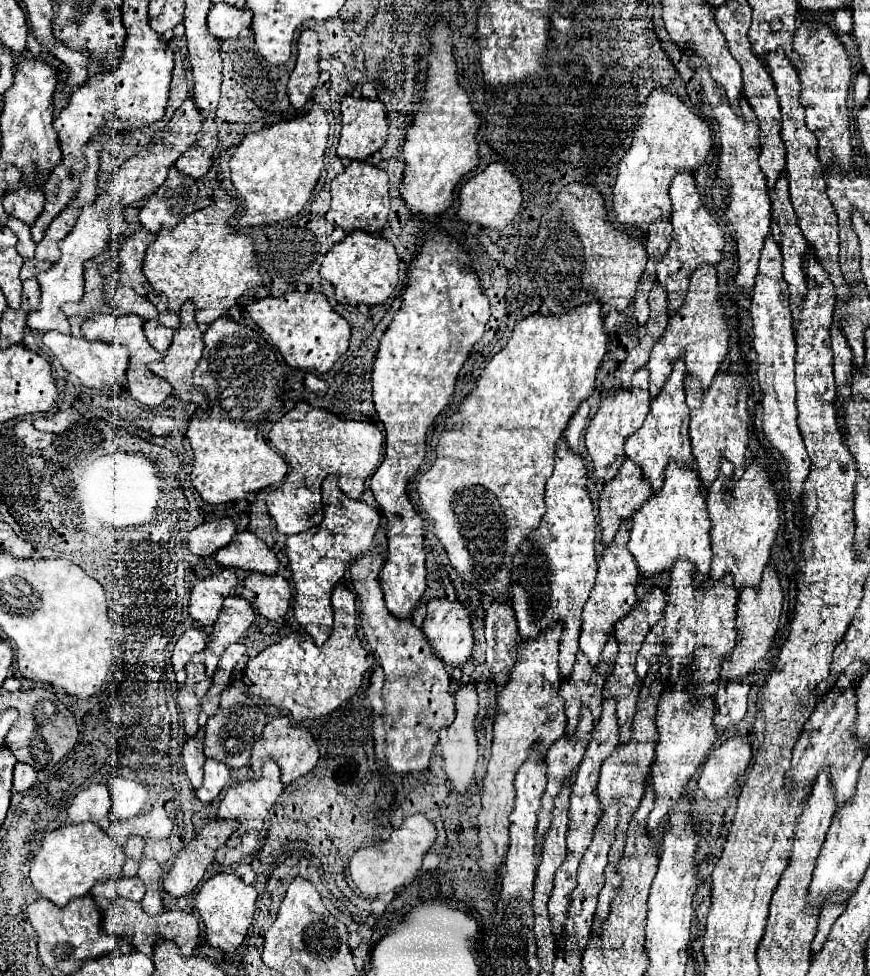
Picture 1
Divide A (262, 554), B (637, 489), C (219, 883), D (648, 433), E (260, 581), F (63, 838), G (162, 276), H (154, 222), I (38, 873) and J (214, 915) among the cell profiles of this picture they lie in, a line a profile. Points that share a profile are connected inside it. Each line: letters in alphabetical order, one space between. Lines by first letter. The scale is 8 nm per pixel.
A
B
C J
D
E
F I
G
H

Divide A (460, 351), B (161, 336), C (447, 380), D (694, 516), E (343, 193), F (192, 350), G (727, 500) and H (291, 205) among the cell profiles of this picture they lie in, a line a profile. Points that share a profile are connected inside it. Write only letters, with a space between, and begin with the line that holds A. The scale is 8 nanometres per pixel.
A C
B
D
E
F
G
H

